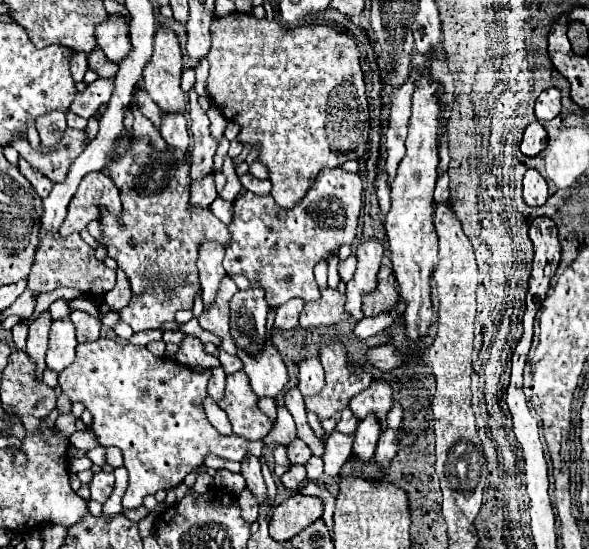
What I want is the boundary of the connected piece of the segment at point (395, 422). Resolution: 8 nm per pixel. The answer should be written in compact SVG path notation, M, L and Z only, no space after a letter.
M394 401L392 409L390 409L388 417L386 417L386 423L388 423L390 427L400 427L400 425L402 425L402 415L404 415L404 409L402 409L402 405L400 405L398 401Z

